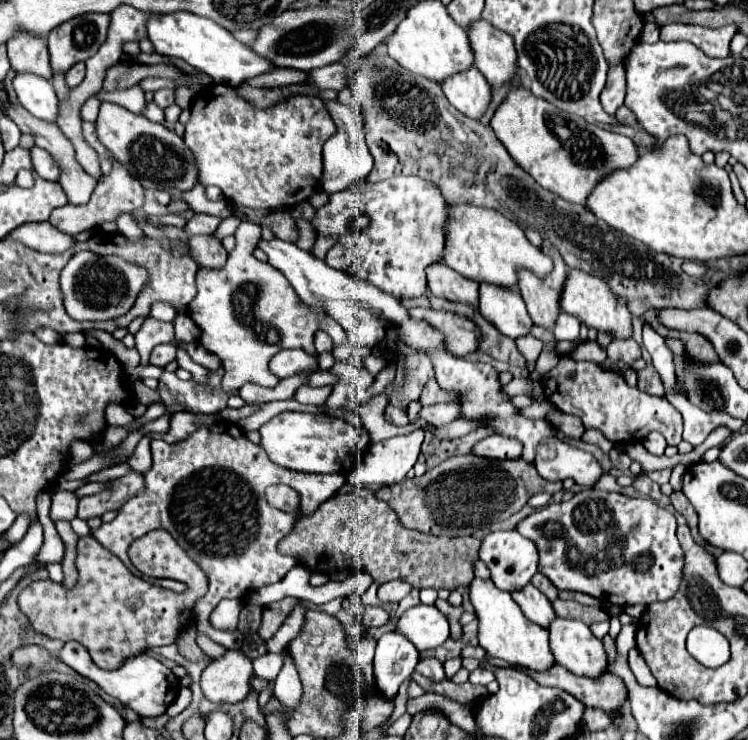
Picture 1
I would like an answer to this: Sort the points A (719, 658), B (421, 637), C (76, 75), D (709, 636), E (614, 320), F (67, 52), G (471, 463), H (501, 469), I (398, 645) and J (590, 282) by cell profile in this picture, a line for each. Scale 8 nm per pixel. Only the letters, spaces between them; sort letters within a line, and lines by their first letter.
A D
B
C
E J
F
G H
I

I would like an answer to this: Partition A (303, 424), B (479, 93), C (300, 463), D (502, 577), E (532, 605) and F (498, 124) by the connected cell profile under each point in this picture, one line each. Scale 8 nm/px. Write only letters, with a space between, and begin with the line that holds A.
A C
B
D
E
F

